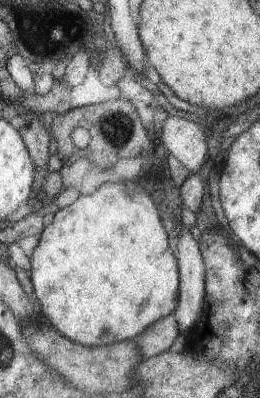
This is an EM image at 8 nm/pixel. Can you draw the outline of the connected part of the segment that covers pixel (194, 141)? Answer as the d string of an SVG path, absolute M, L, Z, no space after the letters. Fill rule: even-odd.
M168 116L156 141L167 146L190 171L197 173L208 159L207 140L199 123L177 116Z

